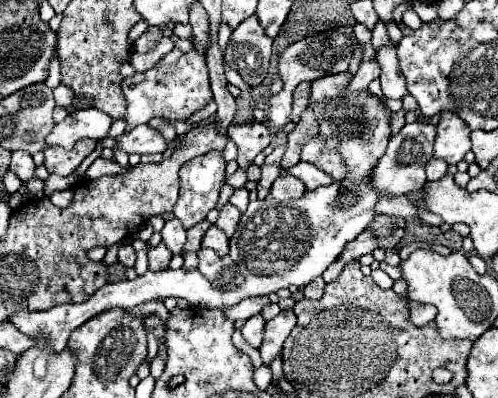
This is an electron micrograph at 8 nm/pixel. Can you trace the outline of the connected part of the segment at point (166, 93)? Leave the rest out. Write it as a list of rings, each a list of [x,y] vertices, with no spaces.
[[[179,49],[169,51],[153,69],[125,78],[122,89],[127,101],[127,131],[141,123],[149,123],[153,117],[185,121],[191,113],[201,109],[213,97],[209,89],[205,57],[195,49],[191,49],[189,53],[181,53]]]

